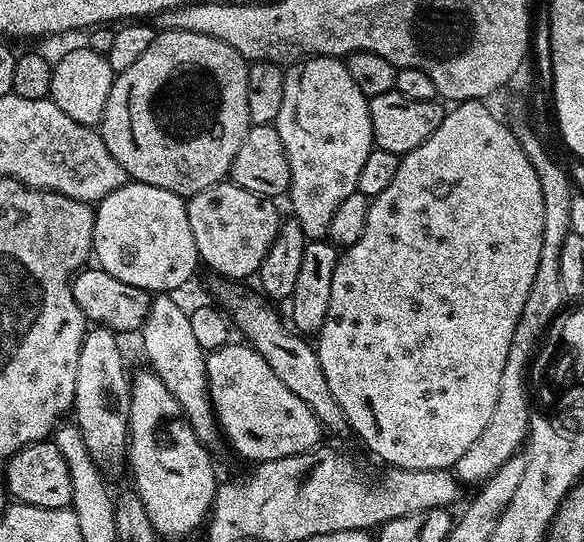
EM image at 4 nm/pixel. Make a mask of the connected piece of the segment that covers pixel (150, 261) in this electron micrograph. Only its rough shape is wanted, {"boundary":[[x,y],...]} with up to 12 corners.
{"boundary":[[129,181],[94,210],[99,270],[176,293],[198,268],[188,204]]}

